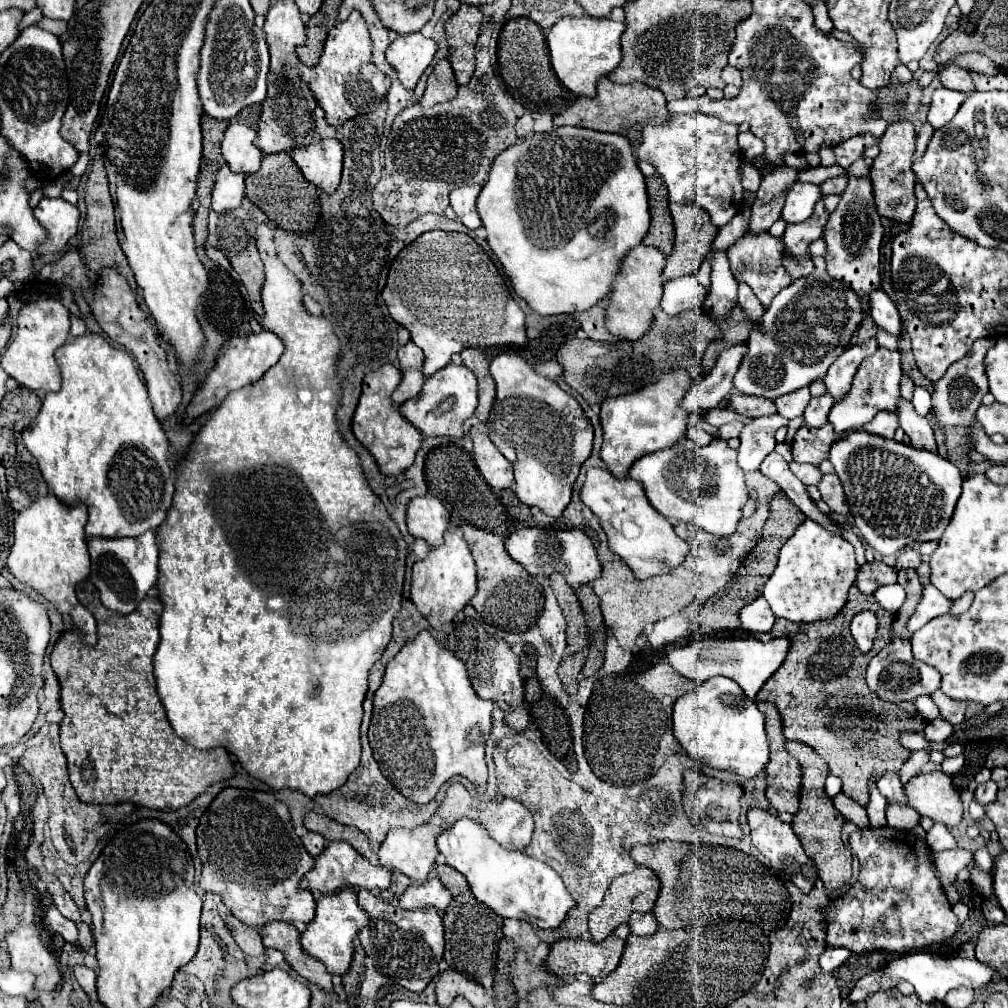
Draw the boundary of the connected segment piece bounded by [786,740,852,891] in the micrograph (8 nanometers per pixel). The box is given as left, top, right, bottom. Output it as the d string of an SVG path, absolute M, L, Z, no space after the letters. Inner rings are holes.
M786 741L786 751L792 757L798 757L802 767L800 809L792 817L792 829L798 829L798 839L802 841L806 855L814 861L818 877L822 879L824 887L828 891L838 891L848 883L848 879L852 875L852 853L844 847L844 843L840 839L840 829L844 825L844 817L834 809L832 799L824 791L824 780L829 774L829 768L825 761L814 753L808 745L802 745L798 741Z

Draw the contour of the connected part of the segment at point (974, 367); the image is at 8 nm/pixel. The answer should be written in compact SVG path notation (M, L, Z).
M988 337L974 341L974 345L966 353L966 357L958 363L952 363L952 367L948 367L946 375L934 383L932 409L934 409L936 419L942 427L954 427L954 425L966 427L966 423L968 425L972 423L970 419L974 419L974 413L980 407L982 397L988 393L988 379L986 379L986 371L984 371L984 355L992 345L994 345L994 339L988 339Z

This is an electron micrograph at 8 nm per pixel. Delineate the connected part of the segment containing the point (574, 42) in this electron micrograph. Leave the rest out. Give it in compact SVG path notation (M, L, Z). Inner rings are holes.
M562 17L548 33L546 43L550 51L550 63L564 87L576 95L594 97L596 81L612 73L620 63L620 35L624 33L624 23L612 21L608 17Z

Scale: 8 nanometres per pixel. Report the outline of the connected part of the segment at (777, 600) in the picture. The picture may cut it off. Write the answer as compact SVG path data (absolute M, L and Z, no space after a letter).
M806 519L780 549L776 571L764 585L764 597L776 617L784 617L794 623L830 619L844 607L856 573L858 565L854 547L846 539Z

